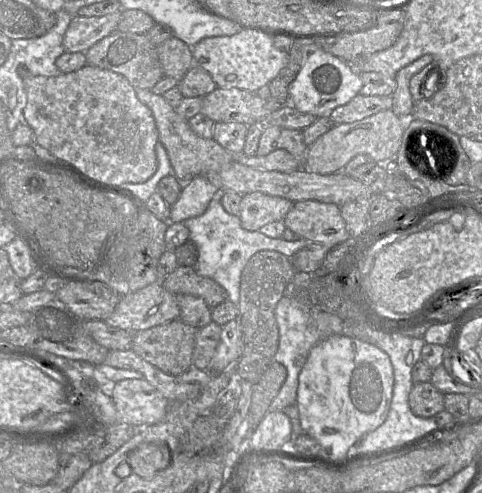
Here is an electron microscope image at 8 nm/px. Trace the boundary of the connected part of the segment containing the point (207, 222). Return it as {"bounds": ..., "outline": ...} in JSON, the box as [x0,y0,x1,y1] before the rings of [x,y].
{"bounds":[181,197,315,307],"outline":[[[214,197],[210,201],[206,211],[202,215],[186,219],[181,223],[189,230],[189,240],[198,250],[198,260],[193,267],[196,273],[216,281],[227,292],[228,300],[234,303],[237,307],[239,303],[241,273],[245,264],[255,253],[264,250],[271,250],[280,252],[287,258],[291,258],[296,252],[306,247],[309,243],[315,243],[302,238],[296,241],[285,241],[282,238],[274,239],[267,237],[259,231],[246,231],[241,226],[239,216],[231,215],[224,210],[219,197]]]}

